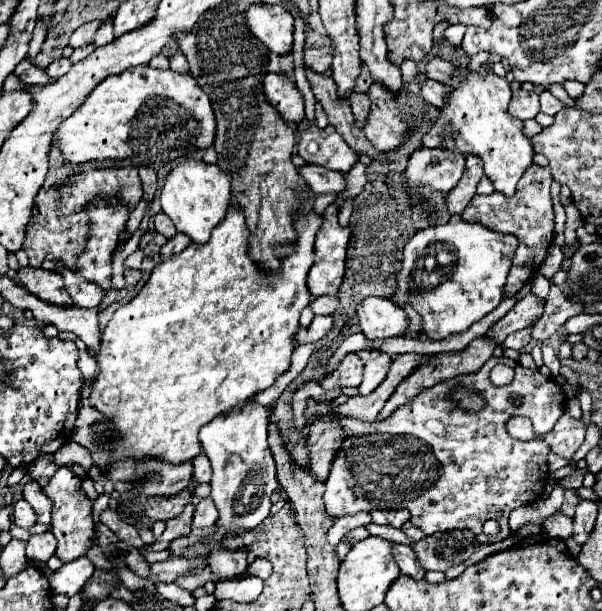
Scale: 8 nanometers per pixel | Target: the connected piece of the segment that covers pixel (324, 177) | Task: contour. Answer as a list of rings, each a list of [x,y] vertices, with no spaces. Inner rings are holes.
[[[307,164],[307,166],[299,168],[299,174],[307,180],[307,184],[311,186],[311,190],[315,194],[325,194],[325,192],[339,194],[347,188],[345,176],[341,172],[331,172],[331,170],[325,170],[321,166]]]

